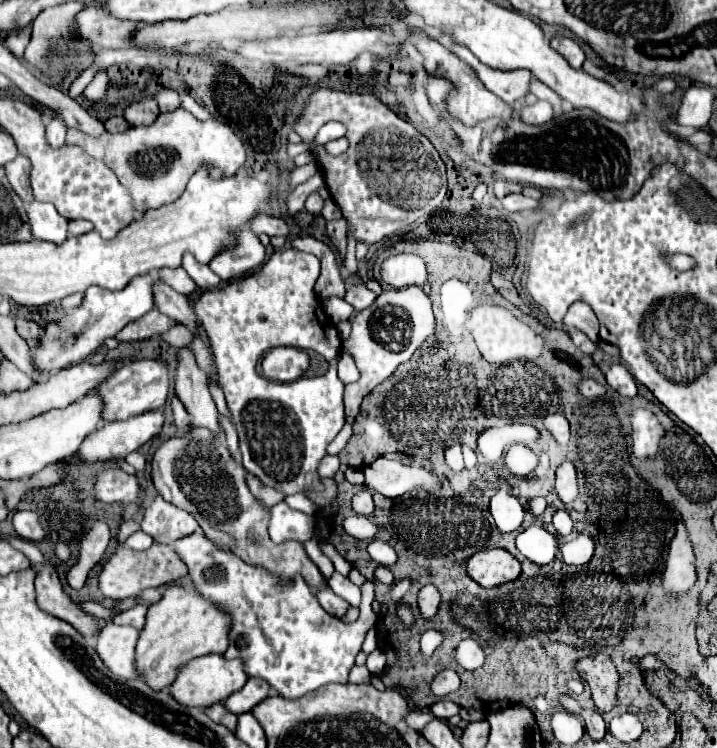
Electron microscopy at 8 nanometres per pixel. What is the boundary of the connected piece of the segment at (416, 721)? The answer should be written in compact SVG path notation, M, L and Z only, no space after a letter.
M410 710L408 714L406 714L406 724L410 726L410 728L416 728L416 730L420 730L420 728L424 728L430 720L432 720L434 716L430 714L430 712L422 712L422 710Z

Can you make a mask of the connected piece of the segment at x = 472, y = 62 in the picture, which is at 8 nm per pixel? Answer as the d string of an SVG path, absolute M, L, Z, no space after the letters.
M450 38L448 42L450 52L454 52L460 60L464 60L480 78L480 82L494 92L498 98L502 98L506 104L512 104L516 100L522 100L528 92L528 80L530 74L524 70L498 70L498 68L490 68L484 66L480 60L476 60L476 56L464 48L464 44L456 42L454 38Z

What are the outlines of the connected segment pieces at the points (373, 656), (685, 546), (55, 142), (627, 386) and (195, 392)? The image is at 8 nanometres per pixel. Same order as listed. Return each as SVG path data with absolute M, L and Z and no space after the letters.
M379 648L367 656L366 667L370 672L382 672L387 664L387 657Z
M678 522L678 532L670 544L670 550L662 584L668 592L674 592L674 594L686 592L696 582L696 570L694 570L692 543L688 540L688 534L682 522Z
M54 118L48 122L46 126L46 140L52 148L60 148L64 144L64 136L66 136L66 124L60 118Z
M612 364L610 370L606 372L606 382L618 390L620 396L636 396L636 380L632 374L622 366L622 364Z
M180 348L180 364L176 366L176 396L184 404L186 412L192 418L192 426L210 430L216 438L224 436L224 430L218 420L216 404L208 392L208 384L204 382L204 374L196 366L188 348Z

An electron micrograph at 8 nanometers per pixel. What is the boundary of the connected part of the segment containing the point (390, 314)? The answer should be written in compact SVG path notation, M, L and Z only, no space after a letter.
M410 286L404 290L384 290L372 306L358 312L358 316L352 320L350 338L346 340L346 346L352 352L356 366L360 370L360 380L348 384L344 392L348 422L354 422L356 414L360 412L362 398L370 394L374 386L392 376L402 362L410 360L416 348L432 334L434 334L432 304L418 286Z

